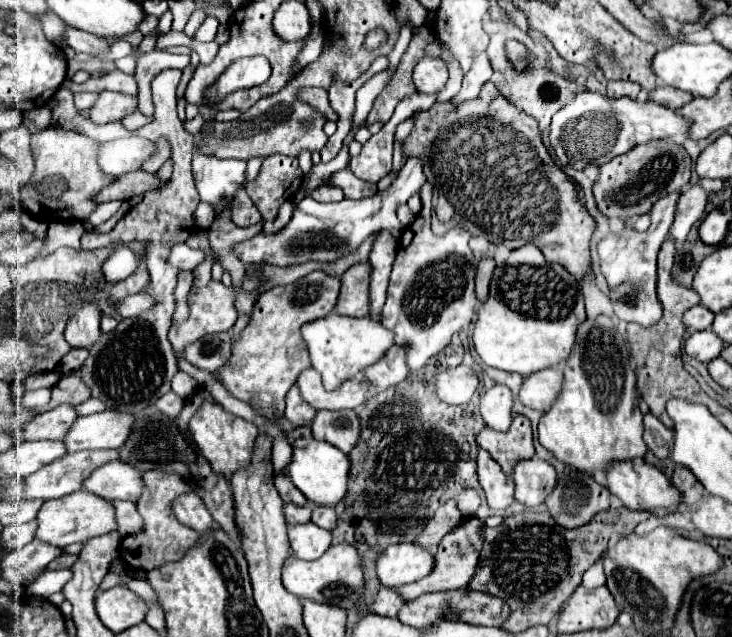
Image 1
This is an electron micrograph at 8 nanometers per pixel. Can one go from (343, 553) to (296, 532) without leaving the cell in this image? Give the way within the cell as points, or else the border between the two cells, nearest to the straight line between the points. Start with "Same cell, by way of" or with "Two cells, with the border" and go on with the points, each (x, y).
Two cells, with the border (292, 552), (302, 560), (312, 561), (321, 558), (323, 556), (323, 553), (327, 552), (328, 548), (331, 545)

